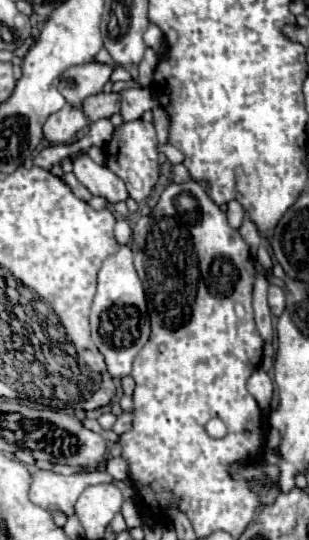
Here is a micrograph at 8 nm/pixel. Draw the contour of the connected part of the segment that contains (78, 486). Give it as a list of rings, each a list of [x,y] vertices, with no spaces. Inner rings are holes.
[[[37,470],[33,474],[29,498],[49,512],[63,512],[65,516],[73,516],[75,502],[81,492],[91,484],[101,484],[109,480],[113,478],[103,470],[79,472],[71,476],[61,476],[51,470]]]

